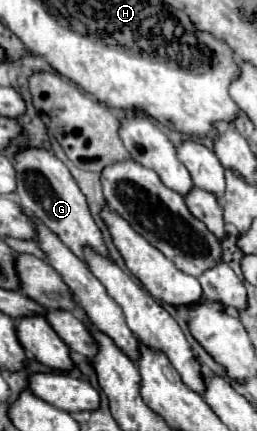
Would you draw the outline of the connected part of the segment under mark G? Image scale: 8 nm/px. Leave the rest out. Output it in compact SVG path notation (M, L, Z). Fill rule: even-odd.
M25 150L17 158L17 200L25 206L29 214L33 214L39 222L43 222L53 234L59 236L59 240L79 258L85 262L83 250L91 248L99 252L101 256L109 258L107 244L103 240L103 234L99 226L95 224L91 210L87 206L85 194L79 190L77 182L69 174L67 166L47 150Z

